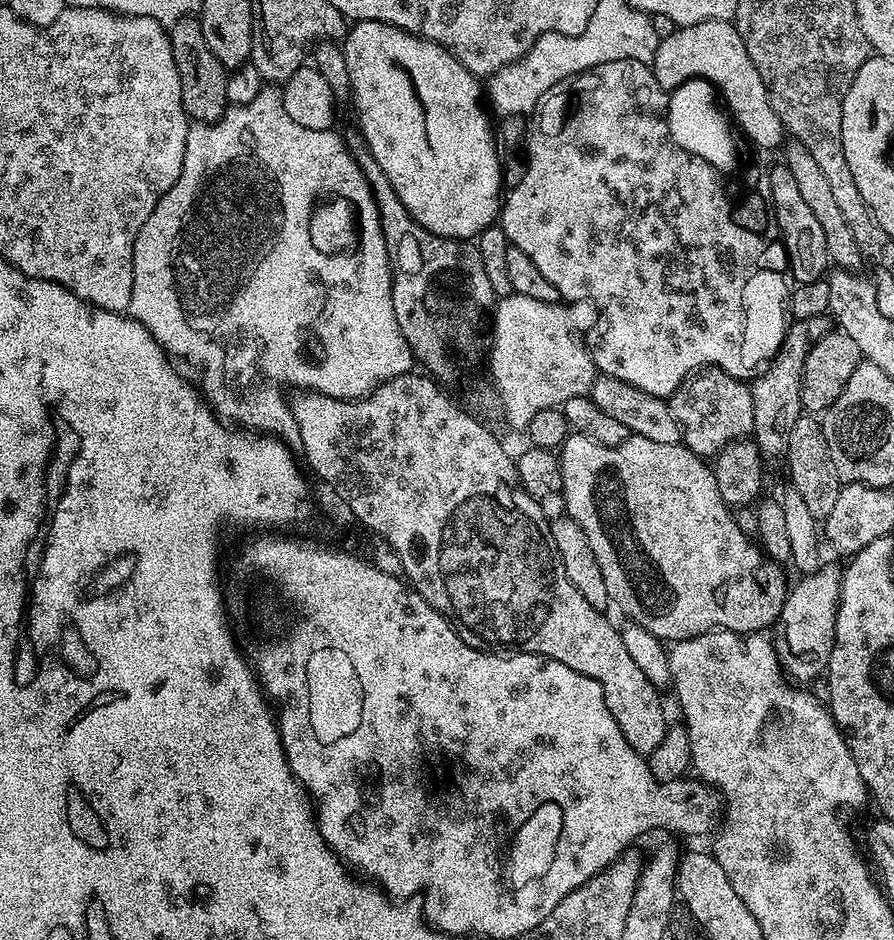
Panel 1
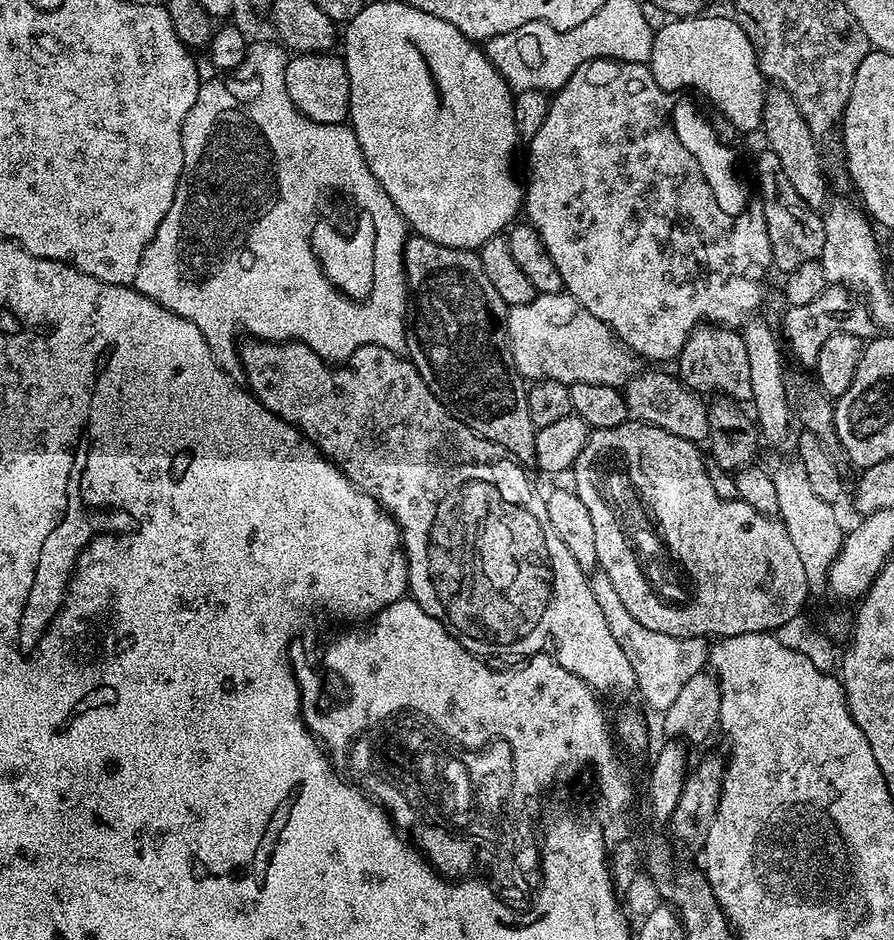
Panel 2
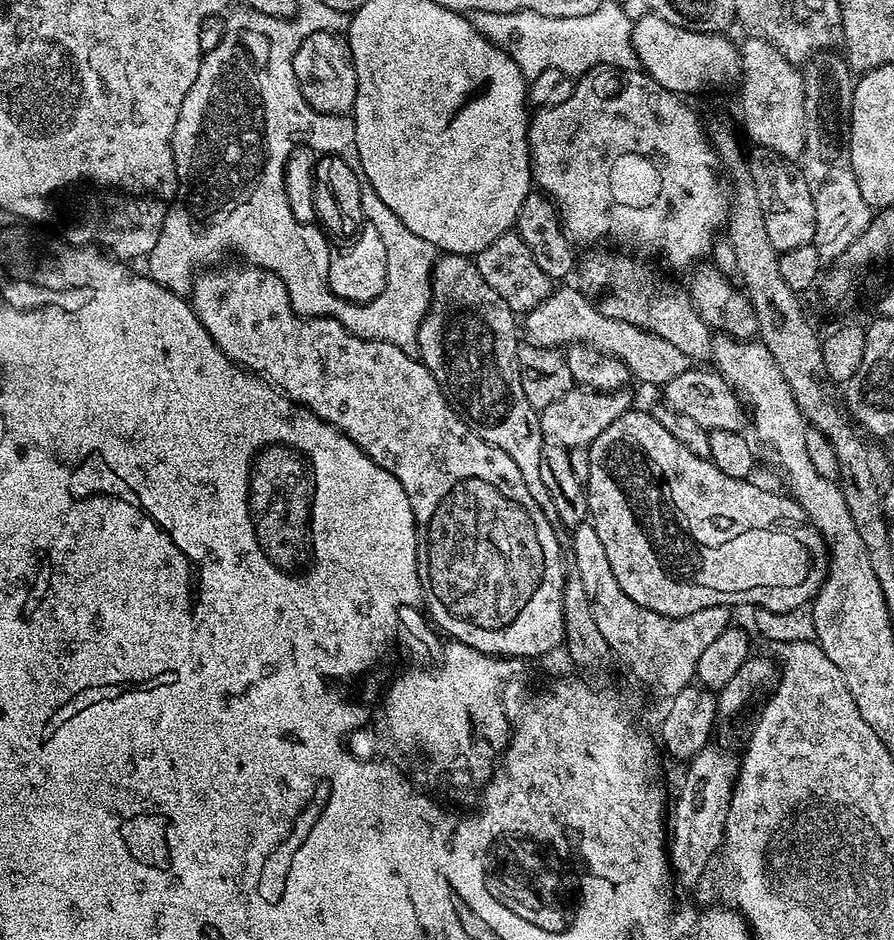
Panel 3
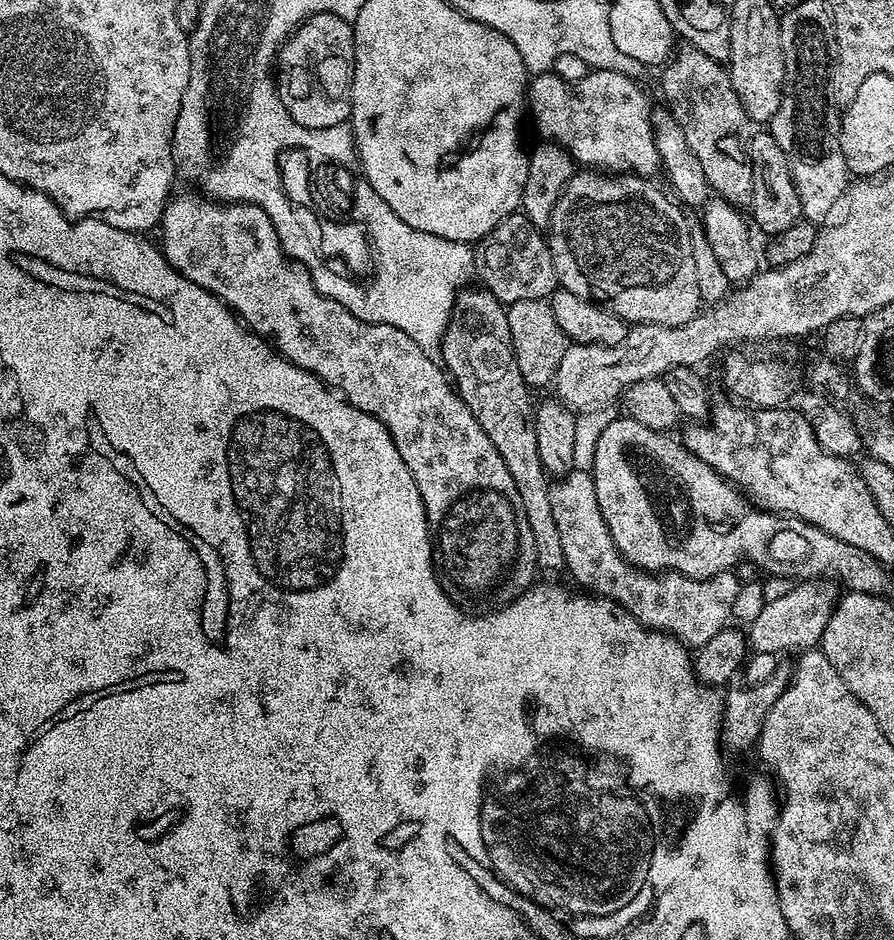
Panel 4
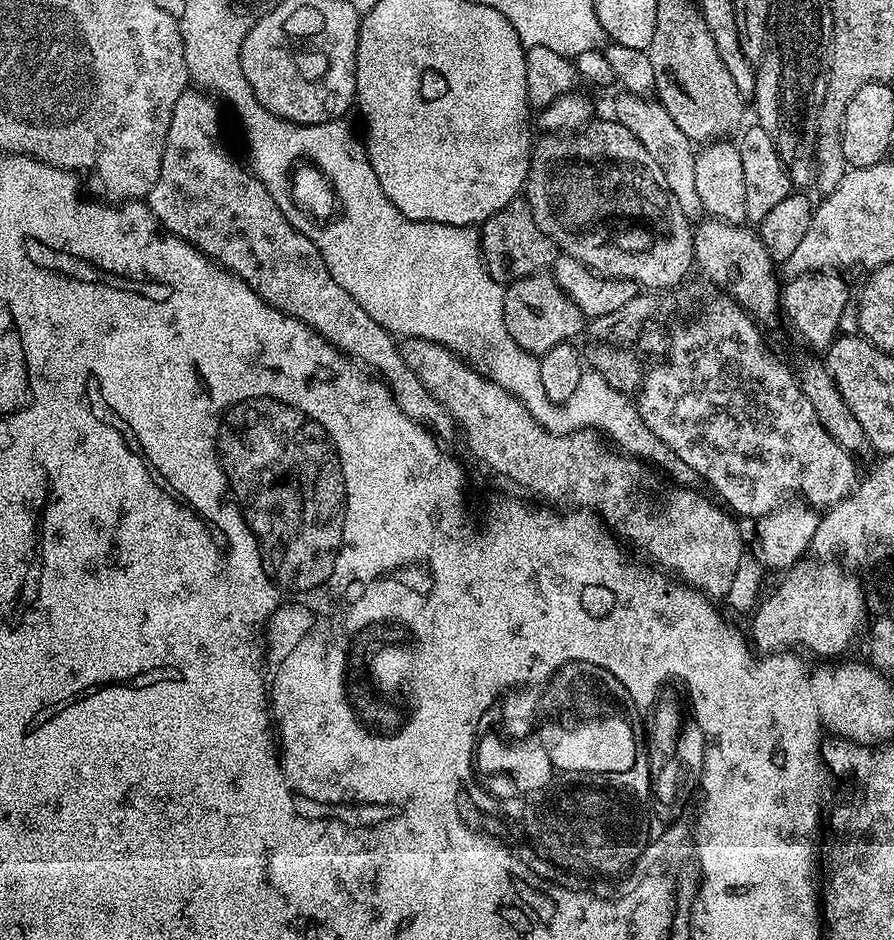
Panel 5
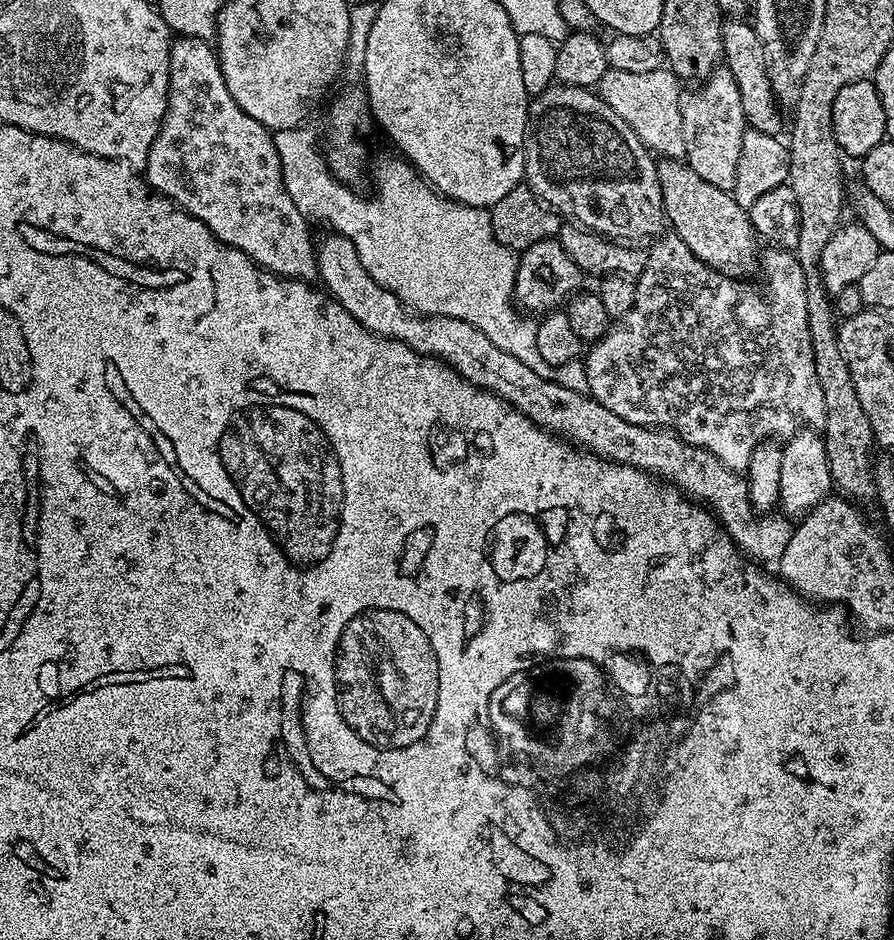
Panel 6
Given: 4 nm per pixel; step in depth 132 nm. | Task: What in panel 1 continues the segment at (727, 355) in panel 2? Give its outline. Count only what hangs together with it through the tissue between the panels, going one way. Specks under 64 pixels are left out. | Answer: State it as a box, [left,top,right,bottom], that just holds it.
[667,368,754,458]

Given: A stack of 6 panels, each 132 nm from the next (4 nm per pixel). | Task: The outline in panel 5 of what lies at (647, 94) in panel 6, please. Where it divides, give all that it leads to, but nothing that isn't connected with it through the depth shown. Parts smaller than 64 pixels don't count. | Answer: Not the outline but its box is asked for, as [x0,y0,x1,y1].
[614,94,704,222]

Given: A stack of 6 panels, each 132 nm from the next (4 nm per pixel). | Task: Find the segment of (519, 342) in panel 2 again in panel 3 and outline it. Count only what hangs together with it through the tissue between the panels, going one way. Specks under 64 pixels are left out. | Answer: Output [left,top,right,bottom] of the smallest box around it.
[522,286,693,386]

